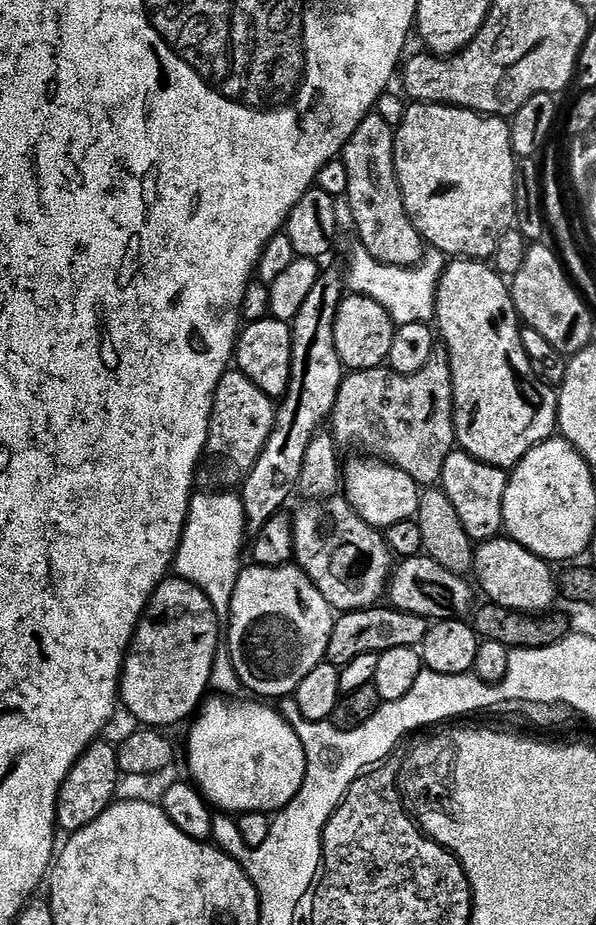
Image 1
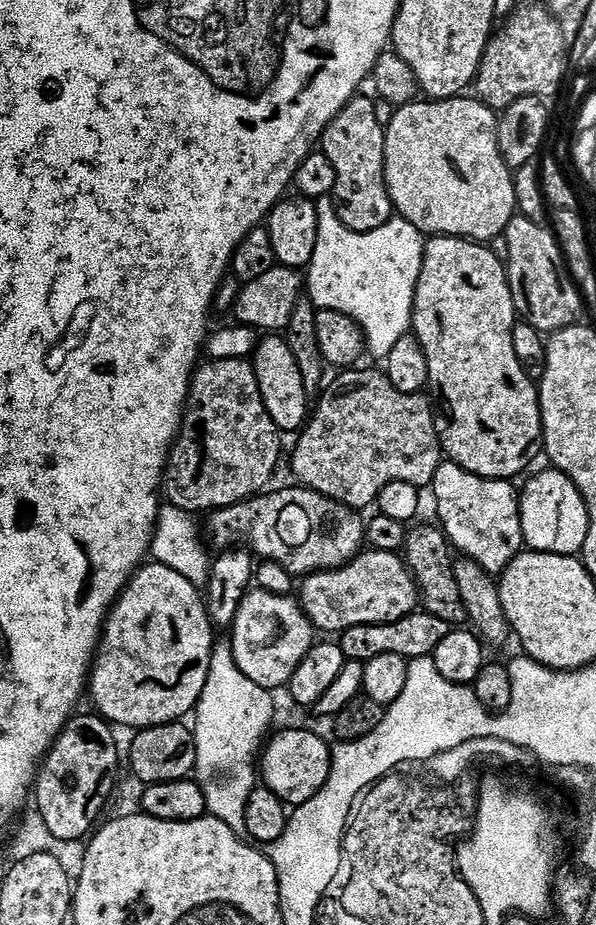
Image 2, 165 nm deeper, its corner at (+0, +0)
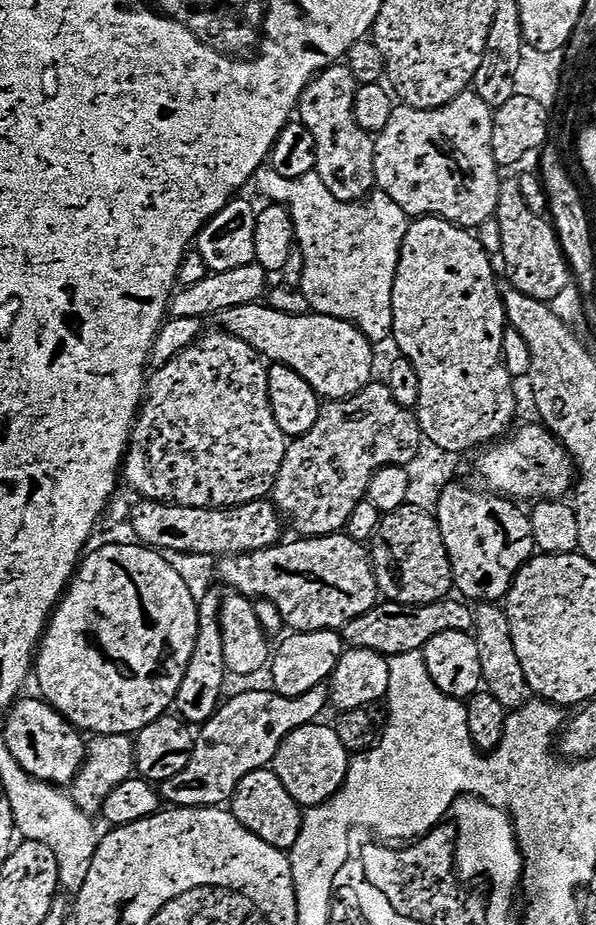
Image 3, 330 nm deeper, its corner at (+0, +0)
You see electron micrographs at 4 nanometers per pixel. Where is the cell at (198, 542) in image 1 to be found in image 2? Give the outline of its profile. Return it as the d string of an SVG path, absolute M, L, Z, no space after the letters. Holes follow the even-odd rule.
M213 651L206 686L194 709L196 724L191 725L196 743L194 776L203 787L207 815L226 822L226 826L241 838L248 836L246 802L258 784L258 772L252 769L252 759L255 756L257 759L266 737L273 731L276 704L272 696L269 689L250 682L250 678L238 670L232 651Z

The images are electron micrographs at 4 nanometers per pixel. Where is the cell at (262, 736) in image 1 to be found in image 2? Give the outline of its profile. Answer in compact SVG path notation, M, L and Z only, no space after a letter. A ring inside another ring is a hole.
M292 728L289 732L278 732L267 741L262 752L263 783L279 800L283 800L285 805L305 804L307 800L314 798L314 794L318 794L318 790L322 790L330 774L332 754L329 745L324 745L322 737L315 736L312 732L303 732L300 728Z

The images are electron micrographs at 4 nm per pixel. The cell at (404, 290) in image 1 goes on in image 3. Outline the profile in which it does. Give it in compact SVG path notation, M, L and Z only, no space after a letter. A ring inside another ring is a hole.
M265 166L255 174L254 185L269 201L285 205L296 226L296 242L298 252L304 255L304 273L300 276L299 291L302 300L308 304L313 313L322 316L333 316L357 324L368 336L369 340L379 342L388 340L392 334L394 310L394 278L398 274L400 251L408 233L410 218L384 192L373 191L363 202L339 200L330 190L326 190L326 182L317 172L306 174L302 178L282 178L271 166Z

